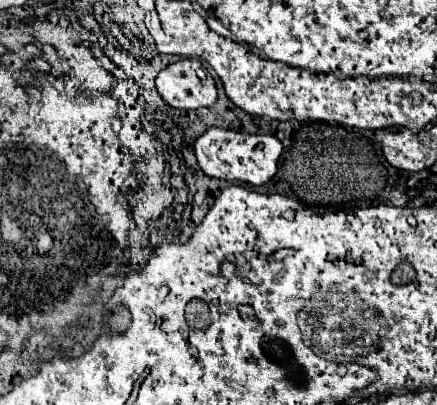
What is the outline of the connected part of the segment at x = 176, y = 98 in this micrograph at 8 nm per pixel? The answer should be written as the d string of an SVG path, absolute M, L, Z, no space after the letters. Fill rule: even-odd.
M180 60L156 76L156 88L172 108L210 108L216 104L216 84L198 60Z

